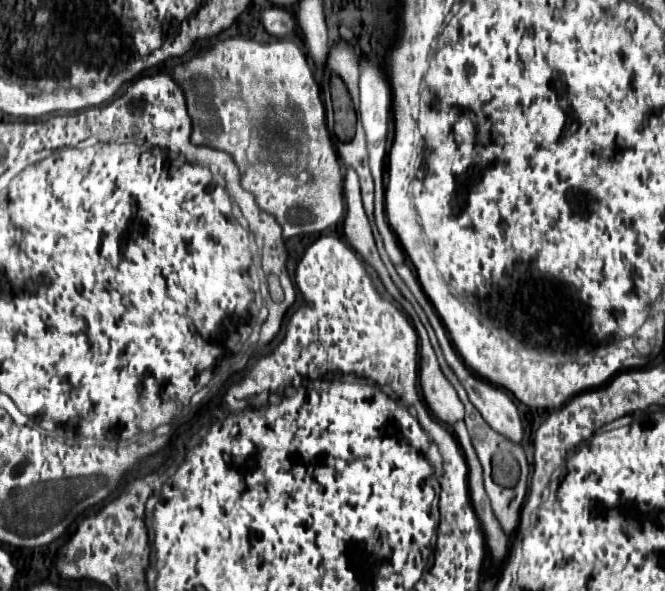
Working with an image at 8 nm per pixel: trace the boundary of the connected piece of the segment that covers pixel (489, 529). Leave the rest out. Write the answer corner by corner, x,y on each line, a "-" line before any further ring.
464,422
454,424
454,434
456,434
456,440
462,446
466,462
468,462
468,488
470,488
470,500
472,500
474,512
480,520
488,550
492,554
492,560
496,566
500,566
508,556
508,536
502,532
502,528
500,528
500,524
490,508
490,502
488,502
488,496
486,496
486,490
482,484
482,466
480,466
480,460
474,452
474,446
470,442
470,436
466,432

